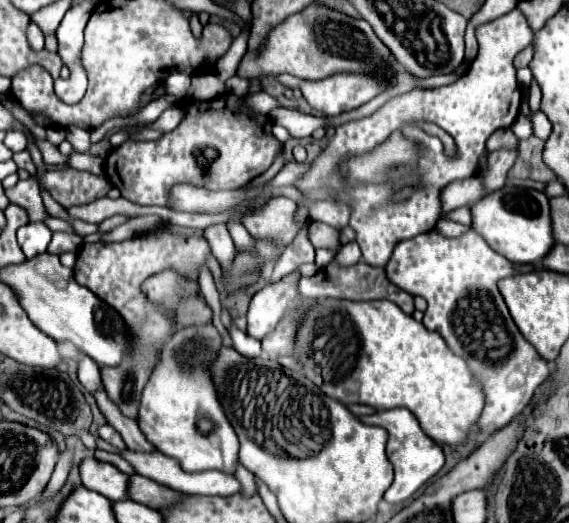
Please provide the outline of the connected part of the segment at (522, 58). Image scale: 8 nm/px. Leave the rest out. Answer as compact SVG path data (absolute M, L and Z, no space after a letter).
M530 43L526 49L522 49L522 51L516 55L516 59L514 59L514 67L516 67L516 69L527 67L528 63L532 61L532 57L534 57L534 43Z

